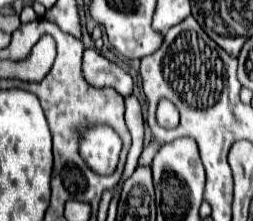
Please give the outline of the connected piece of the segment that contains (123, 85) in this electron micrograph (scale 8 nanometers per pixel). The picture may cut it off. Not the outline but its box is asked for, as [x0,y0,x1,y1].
[84,49,132,97]

